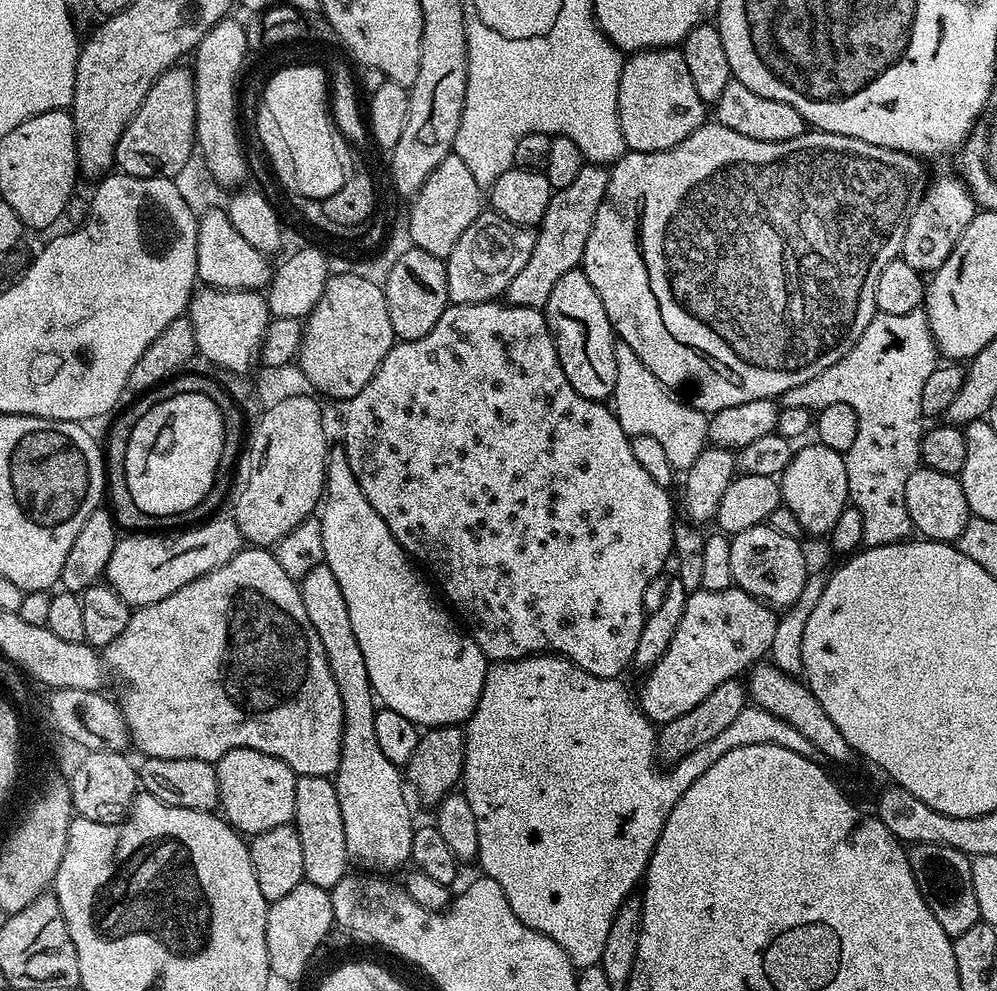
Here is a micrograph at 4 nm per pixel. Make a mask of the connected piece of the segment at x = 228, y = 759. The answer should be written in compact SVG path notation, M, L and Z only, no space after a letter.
M235 748L215 761L218 774L219 811L225 820L245 837L251 838L274 826L295 821L294 786L296 773L286 762L270 754L262 754L249 748Z

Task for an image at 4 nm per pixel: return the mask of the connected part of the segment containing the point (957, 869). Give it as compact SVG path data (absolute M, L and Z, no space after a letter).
M918 844L908 852L908 861L918 882L918 890L922 890L930 906L930 914L938 918L938 926L942 926L942 930L946 930L948 936L953 938L961 936L966 934L966 930L970 930L970 926L981 923L978 898L974 898L974 878L970 878L972 861L965 852L941 844Z

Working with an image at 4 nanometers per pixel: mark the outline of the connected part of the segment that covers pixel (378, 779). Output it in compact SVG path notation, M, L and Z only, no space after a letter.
M320 563L300 580L300 597L309 615L311 625L322 641L326 652L327 664L330 666L334 682L337 683L339 697L343 706L343 742L340 755L339 769L333 779L335 792L338 794L338 806L341 807L343 829L346 837L346 850L349 861L361 871L370 874L390 874L404 862L411 859L415 823L412 824L410 806L404 792L406 789L403 775L397 765L383 757L379 749L378 738L375 737L374 718L377 707L372 683L369 682L369 671L366 660L359 649L358 640L354 637L350 614L347 613L346 600L338 587L338 580L333 571L325 563Z

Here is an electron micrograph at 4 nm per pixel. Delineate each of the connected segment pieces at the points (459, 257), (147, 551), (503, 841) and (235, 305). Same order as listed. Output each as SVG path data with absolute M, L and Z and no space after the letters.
M495 210L481 211L480 216L466 226L466 234L458 238L454 250L446 257L449 301L453 304L487 304L503 297L518 270L530 262L535 241L536 232L531 227L508 221Z
M217 515L205 519L197 528L188 528L185 532L174 532L171 536L156 536L160 534L124 534L117 539L114 554L110 554L110 562L106 566L104 576L108 587L113 588L135 610L145 608L154 602L162 602L162 598L170 598L174 590L182 590L190 582L210 574L218 566L228 564L234 554L242 547L242 537L238 526L227 515Z
M537 654L534 656L523 656L521 660L501 660L493 663L486 674L486 682L482 690L482 698L478 702L478 706L474 710L474 714L466 722L464 728L464 775L462 777L462 794L470 802L470 810L474 810L474 822L478 822L478 864L481 864L483 875L494 878L494 882L498 882L498 886L502 886L502 894L506 894L506 902L510 902L510 910L514 910L514 914L518 914L518 918L522 922L526 922L526 926L530 926L534 930L538 930L542 934L546 934L546 938L554 938L554 942L558 942L558 946L562 946L562 950L566 950L566 954L571 958L577 969L588 968L592 964L599 964L602 958L602 949L606 947L606 938L610 935L610 924L614 922L614 918L618 914L618 910L622 906L624 900L633 895L637 891L638 885L643 881L645 872L648 871L648 863L652 857L652 852L656 848L658 838L662 834L662 826L666 826L666 818L670 818L670 810L674 810L674 806L678 802L678 798L682 798L682 794L686 794L686 790L690 790L690 786L698 778L702 778L702 774L706 774L706 770L710 770L710 766L714 766L714 762L718 762L718 758L722 758L722 754L726 754L730 750L734 750L738 746L758 746L759 744L777 744L786 750L794 750L794 754L802 754L803 756L812 756L814 749L812 744L806 738L802 738L802 730L794 730L794 726L790 726L790 722L786 722L782 718L778 718L778 714L770 714L770 710L758 708L755 706L745 706L742 714L738 714L738 718L734 718L734 722L730 722L730 726L726 726L726 730L722 730L722 734L717 734L714 738L710 738L710 742L706 742L706 746L698 746L698 750L694 750L694 754L686 754L681 760L675 761L671 765L669 772L659 772L656 769L656 760L658 761L658 753L656 751L656 733L651 720L640 711L637 701L620 685L619 679L607 680L606 678L598 678L594 674L590 674L586 670L582 670L574 661L568 660L565 656L557 656L555 654Z
M207 286L201 287L199 290L193 291L191 300L188 301L188 311L186 313L188 320L194 326L194 342L196 343L196 351L202 357L205 356L205 361L208 364L217 364L223 368L229 368L235 372L243 372L245 374L251 373L252 363L257 363L260 354L260 344L264 341L264 332L268 329L268 321L270 313L268 310L267 299L259 291L256 290L233 290L230 288L209 288Z

